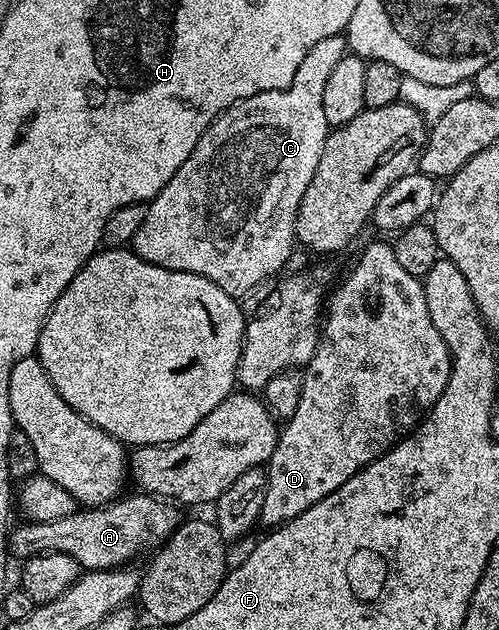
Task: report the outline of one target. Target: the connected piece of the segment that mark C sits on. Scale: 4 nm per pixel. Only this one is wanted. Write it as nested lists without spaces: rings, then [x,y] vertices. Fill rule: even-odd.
[[[341,34],[327,36],[325,40],[319,40],[319,44],[315,44],[315,48],[311,48],[311,52],[307,52],[307,56],[303,56],[303,64],[299,64],[299,72],[295,72],[295,76],[291,80],[291,84],[282,90],[264,90],[250,98],[244,98],[243,101],[235,103],[228,110],[223,111],[214,122],[209,125],[203,132],[203,136],[199,140],[199,144],[195,144],[195,148],[191,152],[191,156],[187,156],[187,160],[183,160],[183,164],[179,168],[179,172],[175,172],[175,176],[171,176],[171,180],[167,180],[167,184],[158,192],[148,203],[145,211],[145,219],[143,224],[139,224],[139,232],[135,232],[131,249],[133,253],[138,254],[143,260],[147,260],[156,266],[162,266],[168,270],[178,270],[179,272],[191,272],[203,276],[207,280],[211,280],[219,288],[223,288],[223,292],[234,296],[242,296],[248,290],[256,288],[260,282],[268,280],[272,274],[280,275],[282,273],[281,265],[289,258],[289,253],[293,250],[293,242],[295,243],[295,227],[297,225],[297,210],[301,206],[301,197],[307,190],[307,184],[311,184],[311,180],[315,176],[315,168],[320,164],[321,152],[325,137],[328,136],[331,129],[327,116],[323,116],[323,88],[327,86],[327,79],[331,76],[332,69],[335,64],[339,64],[339,60],[345,57],[347,53],[347,42]],[[281,206],[281,222],[276,218],[277,209]]]

